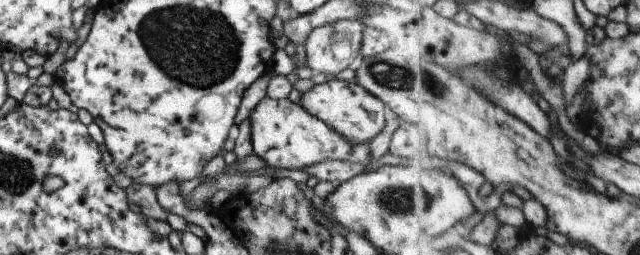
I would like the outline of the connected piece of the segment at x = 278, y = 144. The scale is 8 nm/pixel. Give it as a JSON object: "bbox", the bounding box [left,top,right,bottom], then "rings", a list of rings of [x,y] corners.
{"bbox":[251,96,370,170],"rings":[[[266,96],[252,110],[251,138],[253,153],[267,161],[268,168],[304,170],[325,160],[365,162],[370,160],[369,144],[351,144],[321,119],[311,116],[300,103],[289,99],[273,100]]]}

